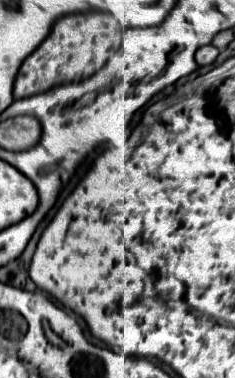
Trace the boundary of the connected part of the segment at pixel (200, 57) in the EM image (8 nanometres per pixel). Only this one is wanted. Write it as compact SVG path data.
M202 46L202 48L198 48L196 50L196 62L198 62L198 66L206 66L206 64L212 64L214 60L216 60L216 56L218 56L218 48L216 46Z

